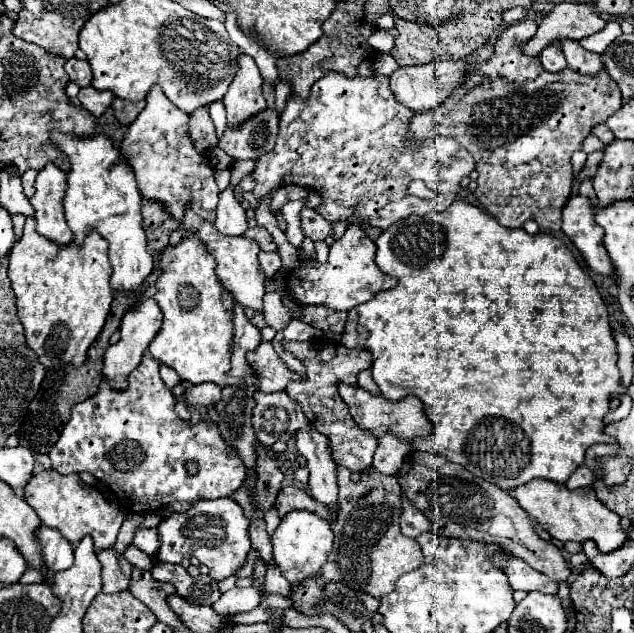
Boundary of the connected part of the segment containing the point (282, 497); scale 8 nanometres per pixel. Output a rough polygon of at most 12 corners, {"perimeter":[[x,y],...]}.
{"perimeter":[[285,487],[277,495],[277,511],[307,509],[321,519],[329,513],[307,491]]}

